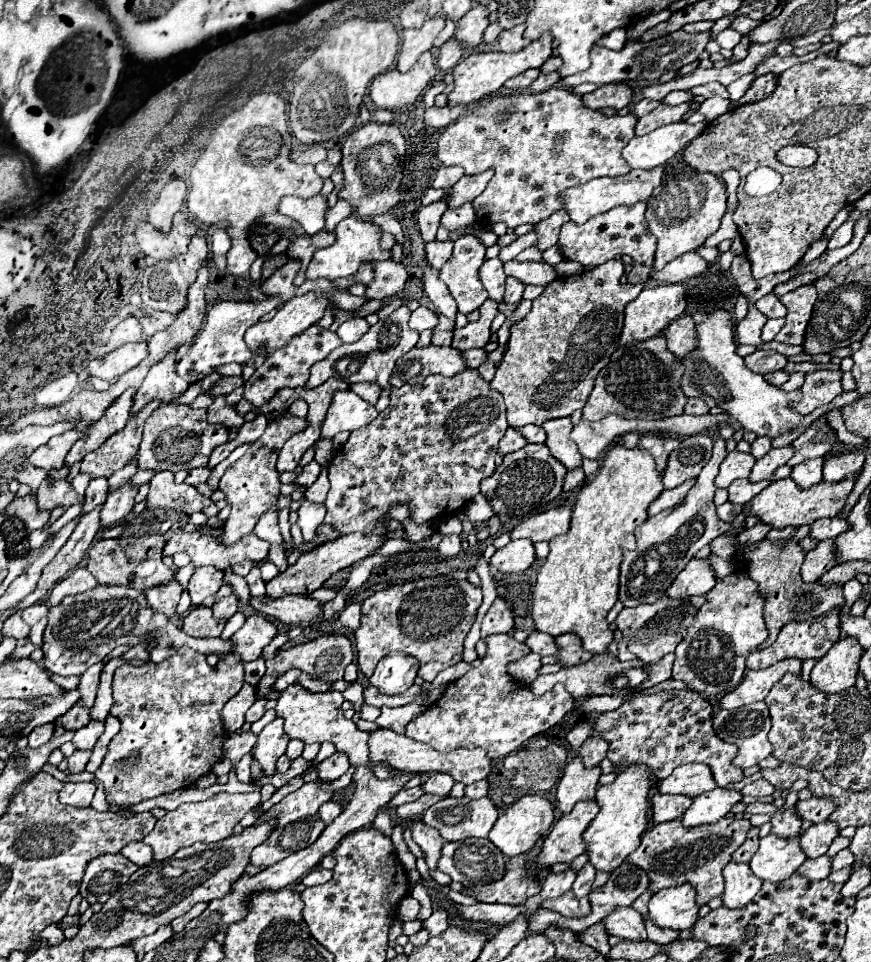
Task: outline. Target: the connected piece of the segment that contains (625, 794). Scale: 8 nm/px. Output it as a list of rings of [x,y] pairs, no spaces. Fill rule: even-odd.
[[[630,766],[622,770],[616,780],[608,786],[600,786],[596,792],[596,802],[600,806],[598,816],[590,822],[584,832],[584,844],[588,862],[598,872],[616,870],[634,848],[640,844],[640,836],[646,830],[648,814],[648,790],[650,790],[650,772],[644,766]]]

